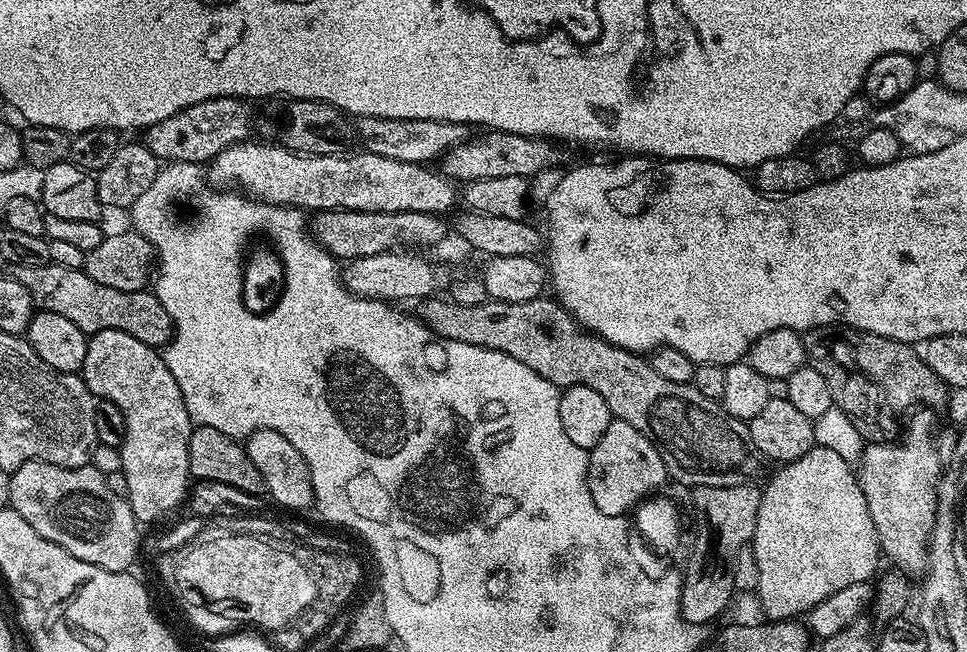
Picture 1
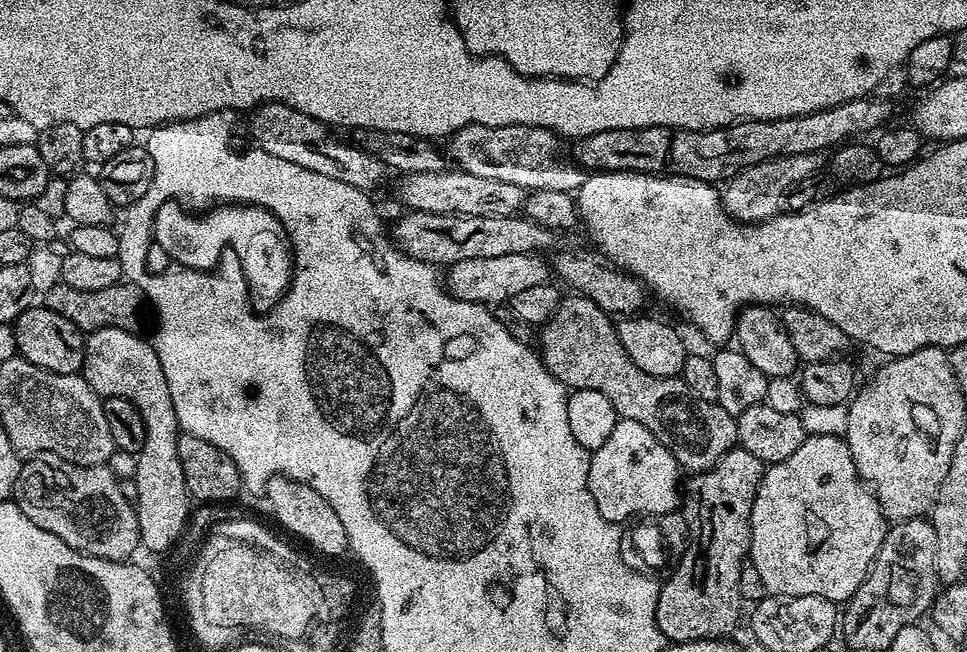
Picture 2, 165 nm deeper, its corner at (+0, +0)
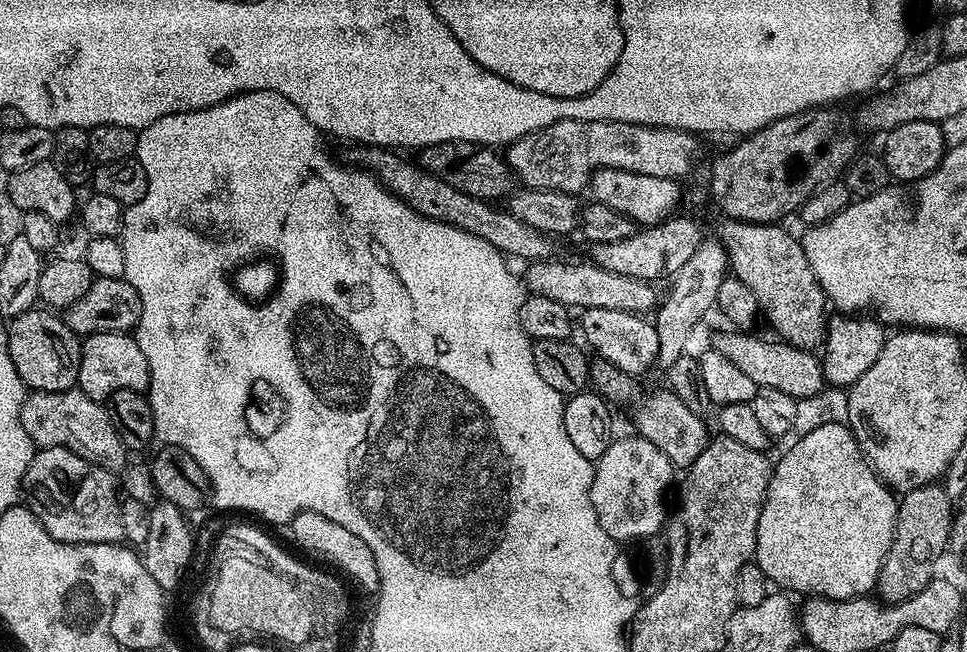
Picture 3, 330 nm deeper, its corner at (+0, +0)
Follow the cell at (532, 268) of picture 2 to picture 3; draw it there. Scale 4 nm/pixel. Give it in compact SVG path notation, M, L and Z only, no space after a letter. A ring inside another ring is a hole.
M556 259L539 260L527 265L526 288L529 293L542 298L554 298L554 302L562 302L569 310L601 308L602 310L626 310L637 314L648 314L648 311L651 313L657 307L658 296L656 300L656 292L652 289L655 287L647 280L626 278L622 274L614 274L591 262L562 264Z

